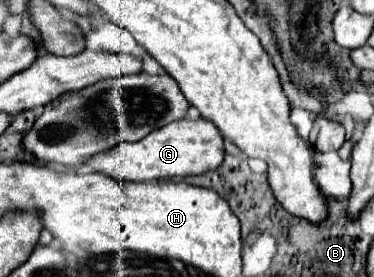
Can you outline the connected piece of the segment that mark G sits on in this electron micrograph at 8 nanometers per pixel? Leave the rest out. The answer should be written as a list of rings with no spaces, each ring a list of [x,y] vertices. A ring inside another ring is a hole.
[[[200,117],[196,121],[174,121],[170,125],[164,125],[162,129],[154,129],[154,133],[134,143],[120,143],[106,153],[98,153],[86,159],[86,165],[90,165],[98,173],[112,175],[116,181],[122,183],[156,183],[162,179],[188,177],[212,171],[222,163],[222,159],[224,147],[216,125]]]

